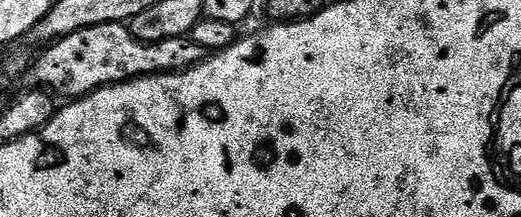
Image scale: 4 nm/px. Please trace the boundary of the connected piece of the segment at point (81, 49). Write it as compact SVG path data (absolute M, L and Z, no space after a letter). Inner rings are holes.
M119 21L83 27L83 31L75 31L53 42L42 53L45 54L34 63L33 70L29 73L32 84L58 98L69 97L65 99L87 97L96 89L122 85L137 77L182 73L185 69L198 65L207 56L206 49L199 47L192 36L163 39L159 43L143 43L131 35L128 24Z

